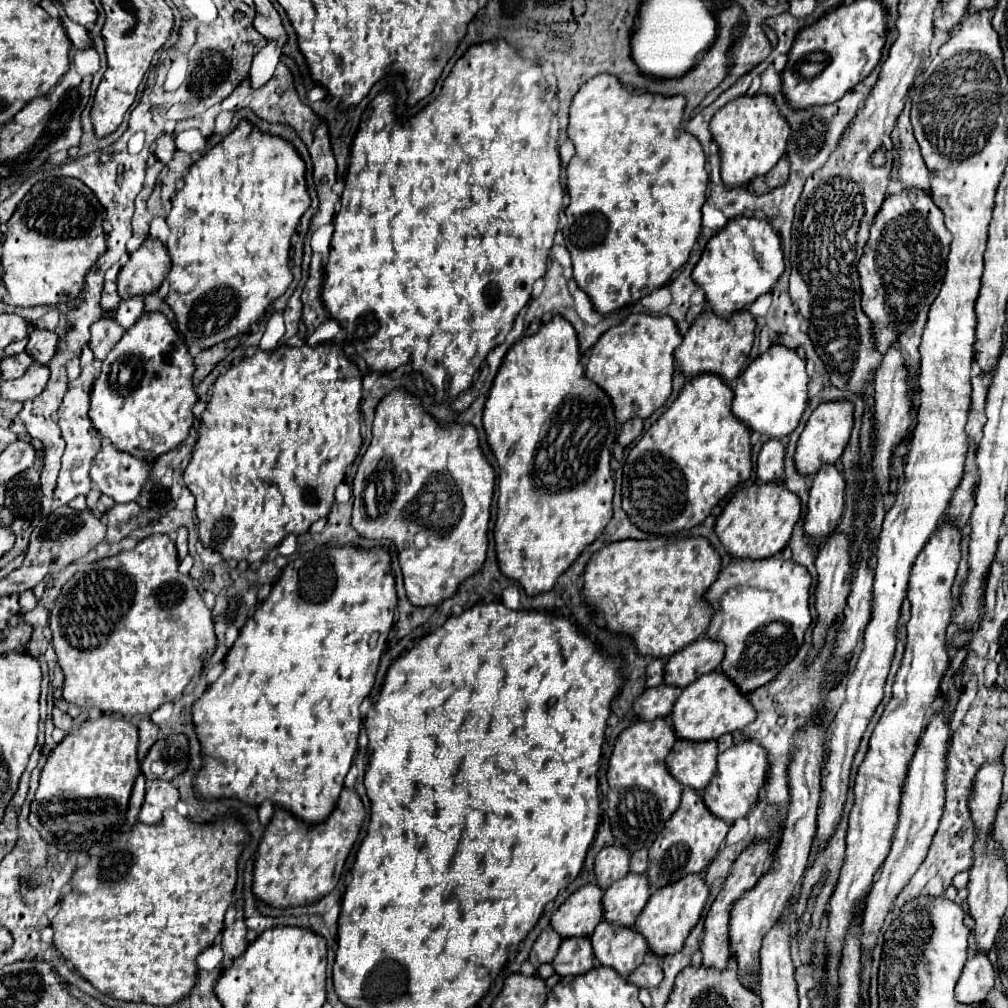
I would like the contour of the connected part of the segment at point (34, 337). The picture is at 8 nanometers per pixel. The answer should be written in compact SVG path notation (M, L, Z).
M34 330L30 334L26 352L40 364L48 364L58 350L58 334L50 330Z

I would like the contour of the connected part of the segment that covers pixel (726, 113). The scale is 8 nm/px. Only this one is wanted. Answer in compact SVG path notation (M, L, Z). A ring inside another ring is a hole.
M744 94L736 102L728 102L728 106L722 106L714 114L710 122L710 132L720 146L724 184L744 186L752 178L770 172L772 166L786 154L790 126L780 110L776 110L776 102L770 94Z

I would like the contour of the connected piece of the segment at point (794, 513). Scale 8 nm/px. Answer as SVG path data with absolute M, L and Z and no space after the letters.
M758 482L748 490L736 492L728 500L724 512L716 520L714 530L732 556L752 560L770 558L786 548L792 536L792 528L800 518L800 510L802 510L800 498L796 498L796 494L788 494L788 490L784 490L784 484Z

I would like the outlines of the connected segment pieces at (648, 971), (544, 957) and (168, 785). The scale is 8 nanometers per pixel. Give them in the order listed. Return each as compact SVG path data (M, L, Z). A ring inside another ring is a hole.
M648 952L644 962L628 976L628 982L640 986L640 988L652 988L658 986L664 978L664 970L660 966L660 958L654 952Z
M552 928L542 930L542 934L538 936L538 940L532 946L530 964L534 968L538 968L542 962L552 962L552 958L556 956L556 950L560 948L560 942L562 942L562 938L560 938L560 934L556 934L556 930L552 930Z
M148 780L146 784L146 800L142 812L138 816L144 824L156 824L162 820L164 810L174 808L178 802L178 788L168 780Z

